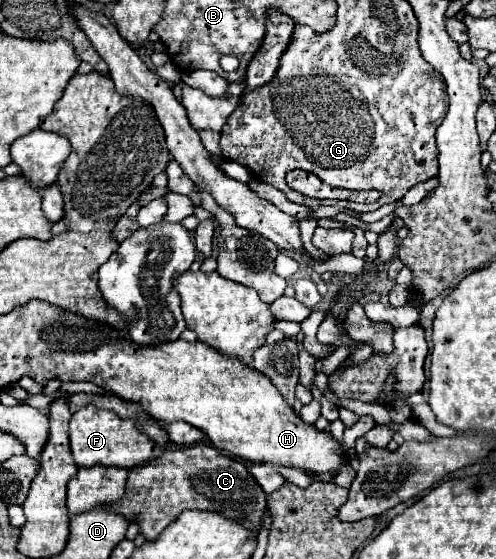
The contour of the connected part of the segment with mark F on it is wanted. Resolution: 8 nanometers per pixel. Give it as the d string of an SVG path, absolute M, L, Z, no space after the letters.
M92 405L82 407L70 419L70 451L78 467L118 467L118 469L132 469L152 459L154 443L146 433L134 429L130 421L122 421L118 415L96 409Z

